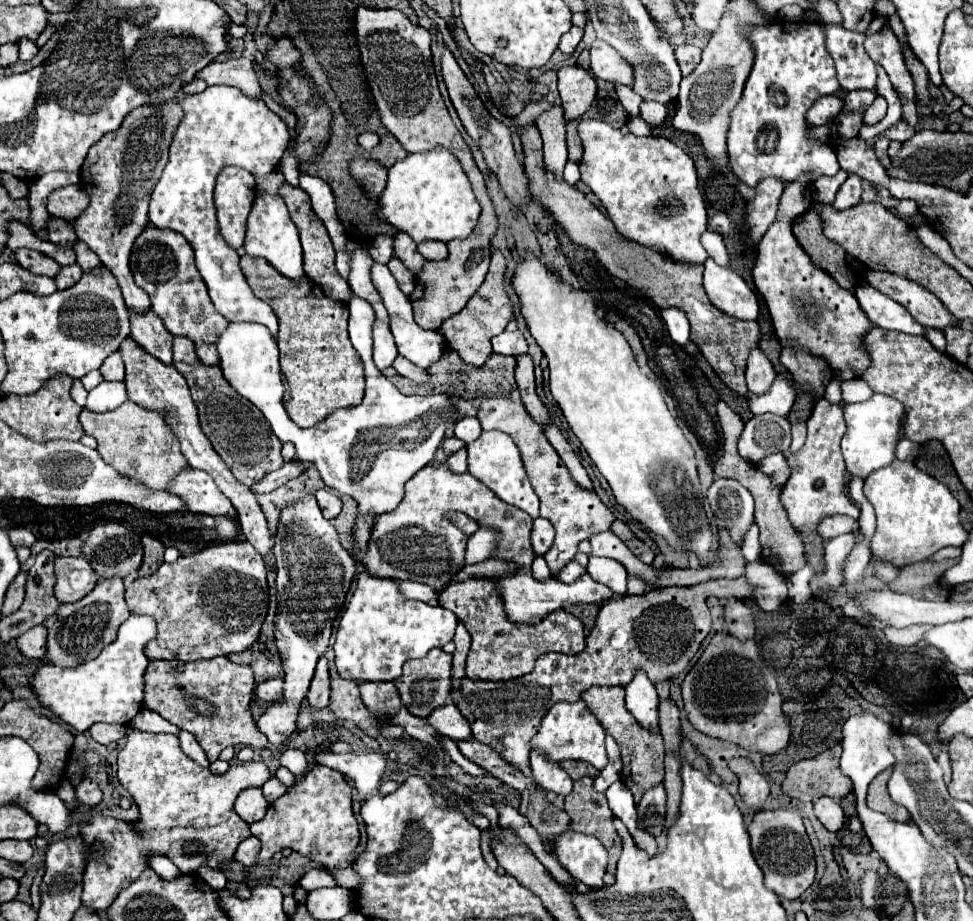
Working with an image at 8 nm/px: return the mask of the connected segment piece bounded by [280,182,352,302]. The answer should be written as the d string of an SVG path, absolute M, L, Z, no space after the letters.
M284 182L280 186L280 196L284 198L284 202L286 202L288 210L290 210L290 216L292 216L292 220L294 220L298 232L300 232L300 242L302 242L302 250L304 250L304 272L306 272L306 276L312 278L316 284L320 284L324 288L324 292L328 292L330 296L334 296L334 300L348 302L348 296L352 296L350 286L348 286L346 280L342 280L338 276L338 272L334 268L334 248L332 248L330 238L328 238L324 222L312 210L310 196L302 188L290 186L288 182Z

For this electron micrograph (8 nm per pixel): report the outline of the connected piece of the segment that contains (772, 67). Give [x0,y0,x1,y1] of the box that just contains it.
[728,22,840,186]

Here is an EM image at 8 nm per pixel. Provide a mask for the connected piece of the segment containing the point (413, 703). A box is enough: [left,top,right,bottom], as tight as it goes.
[396,648,452,718]

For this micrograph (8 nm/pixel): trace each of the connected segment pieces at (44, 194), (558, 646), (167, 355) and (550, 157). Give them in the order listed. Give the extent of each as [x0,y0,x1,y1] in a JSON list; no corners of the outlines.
[[28,172,80,222],[440,578,584,680],[130,312,172,364],[536,104,568,180]]

